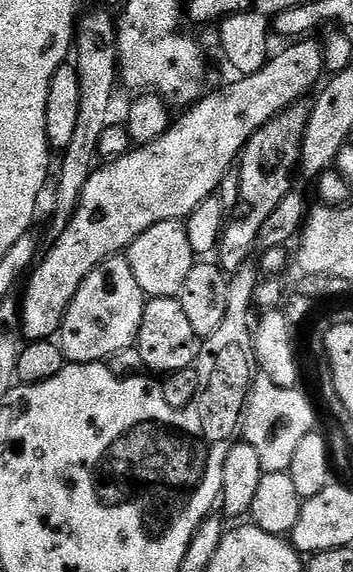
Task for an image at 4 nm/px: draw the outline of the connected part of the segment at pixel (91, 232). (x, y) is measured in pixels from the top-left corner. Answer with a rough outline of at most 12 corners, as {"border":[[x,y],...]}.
{"border":[[306,37],[95,166],[29,272],[21,334],[62,330],[80,285],[185,220],[242,146],[324,75]]}

